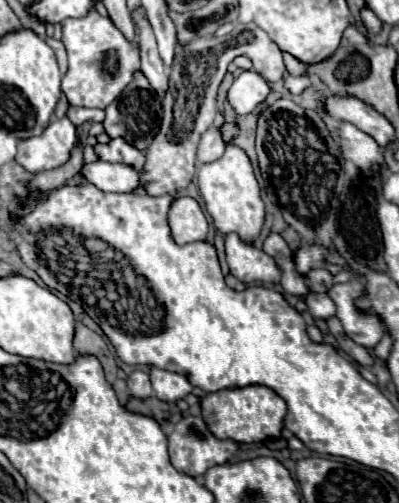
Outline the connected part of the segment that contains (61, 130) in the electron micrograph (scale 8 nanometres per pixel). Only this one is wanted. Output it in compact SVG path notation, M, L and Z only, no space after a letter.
M68 118L54 120L42 136L18 142L16 162L28 172L46 172L68 162L76 146L76 126Z

